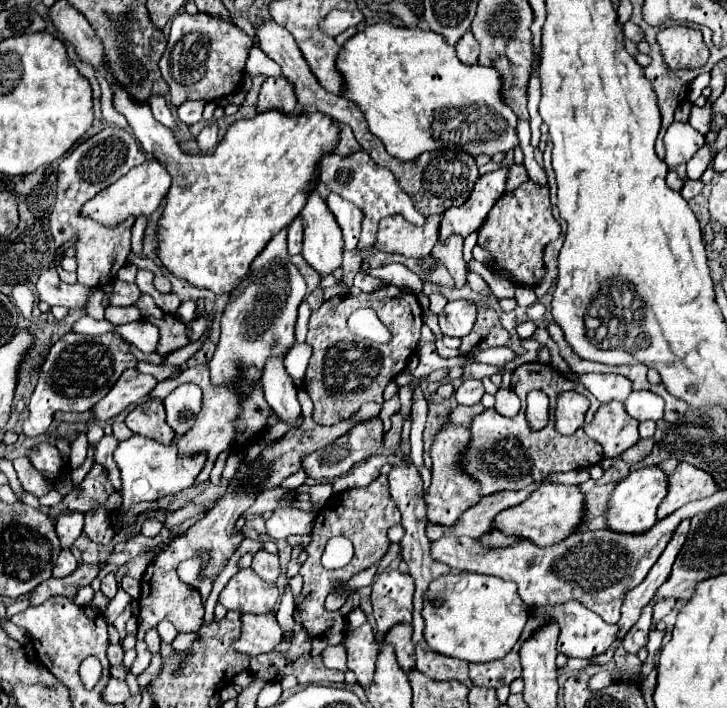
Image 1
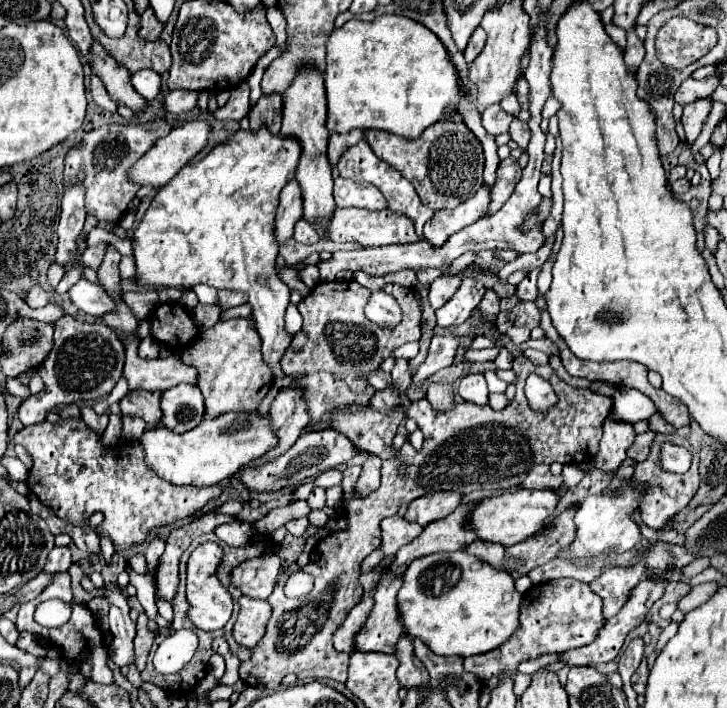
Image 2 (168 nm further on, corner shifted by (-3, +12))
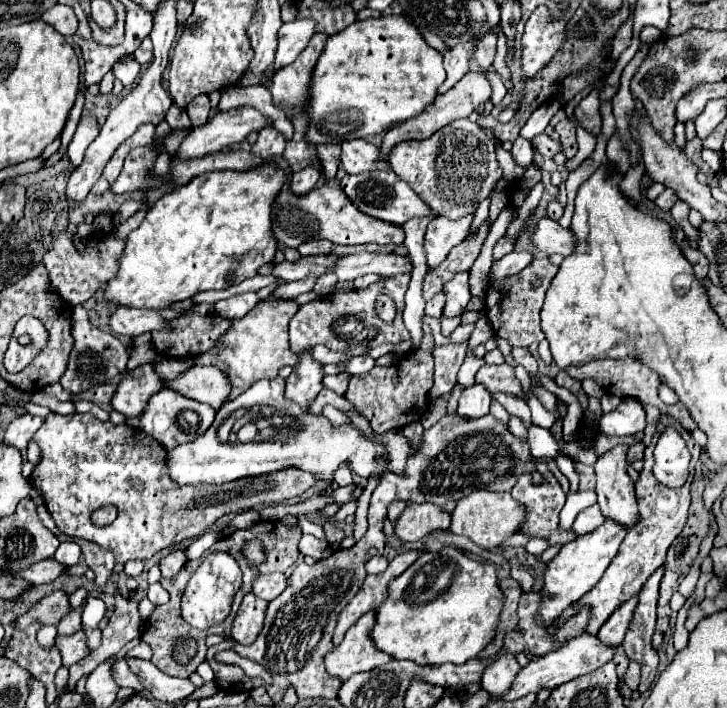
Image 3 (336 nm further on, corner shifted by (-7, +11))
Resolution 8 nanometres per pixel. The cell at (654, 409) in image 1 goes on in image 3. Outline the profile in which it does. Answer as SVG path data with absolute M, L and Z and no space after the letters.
M630 397L622 399L620 407L602 415L600 429L606 435L636 435L646 429L646 413L642 405Z

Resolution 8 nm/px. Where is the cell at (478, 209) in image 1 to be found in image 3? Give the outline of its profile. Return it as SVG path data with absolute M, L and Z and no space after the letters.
M466 215L462 219L446 219L438 217L428 223L426 235L424 235L424 249L426 249L426 263L428 269L438 267L452 247L456 247L462 239L468 235L468 227L472 223L474 215Z

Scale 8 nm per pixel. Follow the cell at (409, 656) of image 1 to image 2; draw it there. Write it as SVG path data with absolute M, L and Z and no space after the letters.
M402 634L398 638L398 648L396 648L396 658L400 662L398 666L398 682L404 688L414 688L414 686L422 686L428 680L428 672L424 668L424 664L418 660L418 656L414 656L414 646L412 640Z

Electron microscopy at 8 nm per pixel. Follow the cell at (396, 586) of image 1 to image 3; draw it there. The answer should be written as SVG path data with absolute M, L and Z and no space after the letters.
M374 611L360 617L344 635L344 641L334 647L324 657L326 671L330 677L336 677L340 681L350 679L354 673L362 673L368 669L376 669L380 665L390 663L392 659L378 651L368 635L368 631L374 625Z

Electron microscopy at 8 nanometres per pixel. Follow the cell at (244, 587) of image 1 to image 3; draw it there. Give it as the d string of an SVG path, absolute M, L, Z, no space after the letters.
M258 573L254 587L252 587L252 593L264 601L272 601L286 587L288 587L288 575L286 573L268 573L268 575Z

